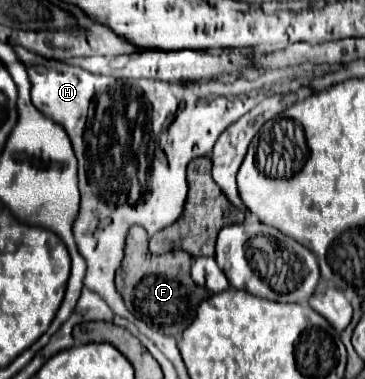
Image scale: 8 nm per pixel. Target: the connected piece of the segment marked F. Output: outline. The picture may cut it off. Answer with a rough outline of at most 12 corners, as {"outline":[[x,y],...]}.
{"outline":[[126,238],[116,286],[126,308],[178,338],[212,294],[182,250],[150,254]]}

